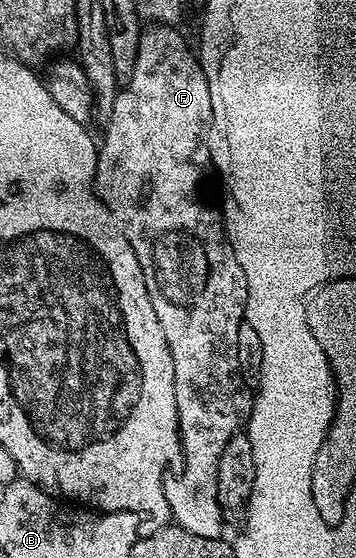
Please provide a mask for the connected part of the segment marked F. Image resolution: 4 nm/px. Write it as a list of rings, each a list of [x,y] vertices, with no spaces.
[[[148,24],[140,35],[140,49],[137,51],[136,66],[133,67],[133,77],[127,85],[122,86],[116,92],[113,111],[106,118],[107,130],[103,133],[103,141],[98,146],[99,158],[95,164],[95,180],[93,182],[94,192],[100,201],[106,205],[107,210],[115,218],[123,234],[127,236],[127,242],[133,247],[137,259],[143,268],[143,274],[147,280],[147,294],[153,303],[153,311],[157,311],[157,323],[161,323],[161,331],[165,331],[165,343],[169,343],[169,355],[173,355],[173,375],[175,376],[175,394],[177,395],[177,419],[179,420],[179,448],[181,450],[181,462],[183,470],[179,473],[176,481],[168,480],[165,484],[165,499],[171,508],[171,521],[180,525],[185,531],[202,537],[224,536],[225,522],[223,512],[217,503],[217,459],[221,459],[221,451],[225,451],[225,443],[233,439],[233,435],[244,428],[245,422],[251,415],[253,404],[252,394],[245,384],[239,364],[237,363],[237,327],[245,323],[247,312],[247,280],[245,271],[241,271],[241,263],[237,263],[237,255],[233,255],[233,247],[227,238],[227,232],[223,229],[223,214],[218,208],[203,202],[203,193],[199,190],[199,184],[203,181],[203,172],[209,169],[211,152],[207,146],[207,131],[211,128],[211,116],[213,107],[209,99],[209,83],[205,79],[205,71],[200,65],[198,56],[187,46],[185,38],[179,34],[178,28],[169,25]]]

